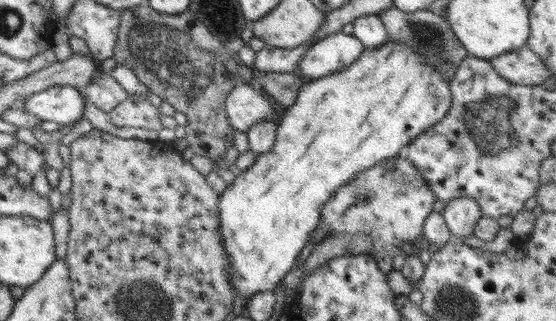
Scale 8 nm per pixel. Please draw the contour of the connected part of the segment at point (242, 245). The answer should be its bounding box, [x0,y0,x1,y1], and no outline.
[217,38,452,299]

